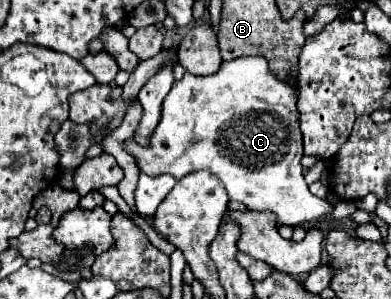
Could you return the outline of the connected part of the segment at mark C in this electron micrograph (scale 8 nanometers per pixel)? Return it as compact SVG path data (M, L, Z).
M241 56L231 62L223 62L219 72L211 76L185 74L179 82L173 82L173 88L165 96L161 120L149 136L149 144L141 146L135 142L135 136L131 136L123 142L123 146L131 156L135 156L141 172L149 176L167 172L179 180L189 172L209 170L221 180L231 200L243 202L251 210L271 210L277 214L279 224L297 226L305 222L321 222L333 212L333 206L325 198L311 194L303 178L303 140L295 92L289 84L269 72L267 60L261 56Z

